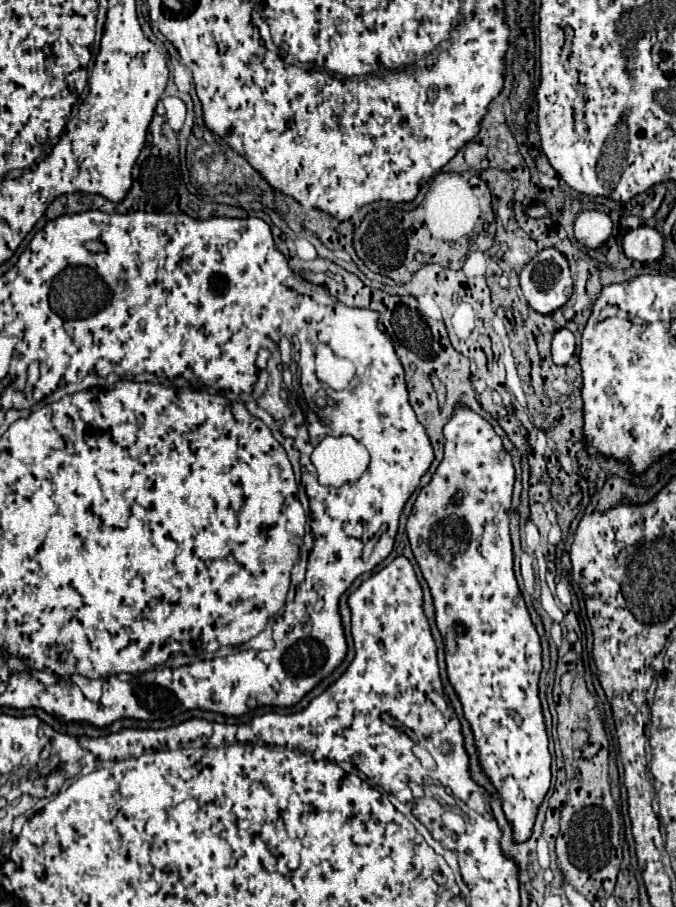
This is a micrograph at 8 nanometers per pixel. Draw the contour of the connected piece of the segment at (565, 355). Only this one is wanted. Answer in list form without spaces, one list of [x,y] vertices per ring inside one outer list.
[[[558,330],[552,340],[552,358],[558,366],[564,366],[576,350],[576,338],[570,330]]]

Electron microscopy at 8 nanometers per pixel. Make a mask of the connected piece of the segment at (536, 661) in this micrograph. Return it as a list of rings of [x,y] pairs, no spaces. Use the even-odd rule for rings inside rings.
[[[458,406],[454,410],[454,416],[444,426],[444,438],[444,458],[430,484],[418,494],[406,532],[414,558],[434,598],[436,624],[446,642],[448,680],[462,702],[464,718],[470,722],[474,732],[480,766],[498,790],[504,816],[512,826],[514,842],[520,844],[530,840],[538,808],[550,790],[552,758],[548,752],[548,734],[538,698],[538,680],[542,670],[540,636],[530,620],[514,576],[514,554],[508,528],[514,466],[492,424],[470,408]]]

